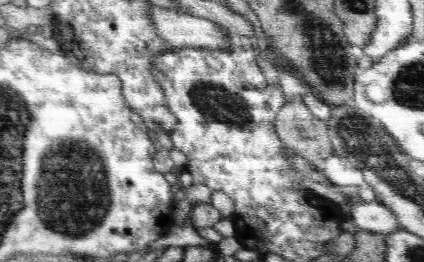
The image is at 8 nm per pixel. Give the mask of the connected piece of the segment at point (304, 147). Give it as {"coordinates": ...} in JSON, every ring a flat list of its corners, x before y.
{"coordinates":[[301,96,291,97,280,107,275,128,282,145,294,150,318,169,324,159,334,153,327,134,327,122,317,119]]}

